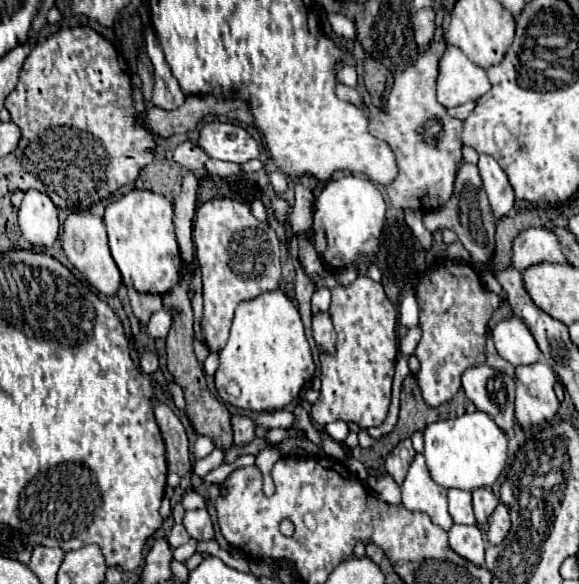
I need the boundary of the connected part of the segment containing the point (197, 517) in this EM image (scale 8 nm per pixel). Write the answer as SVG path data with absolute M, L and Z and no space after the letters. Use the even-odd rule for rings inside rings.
M196 509L196 511L186 511L184 515L184 527L188 535L196 541L210 541L214 539L214 525L206 509Z

